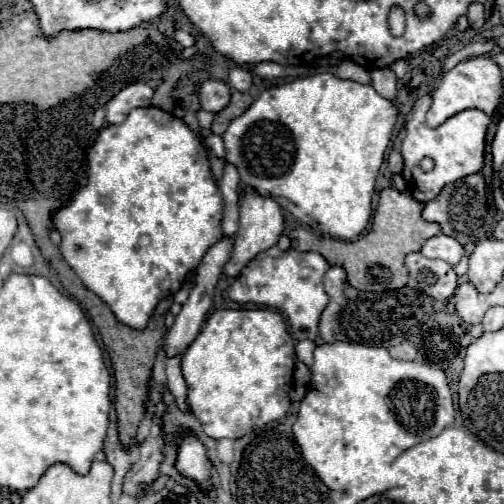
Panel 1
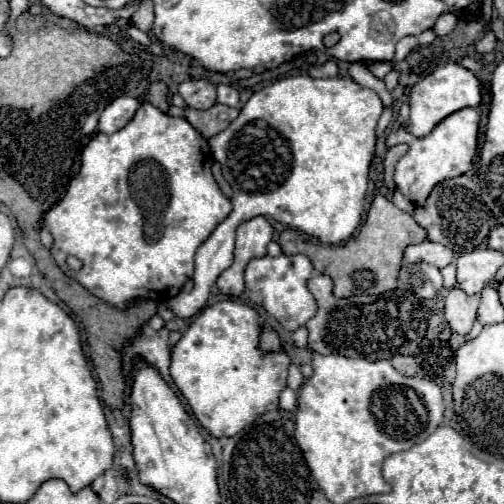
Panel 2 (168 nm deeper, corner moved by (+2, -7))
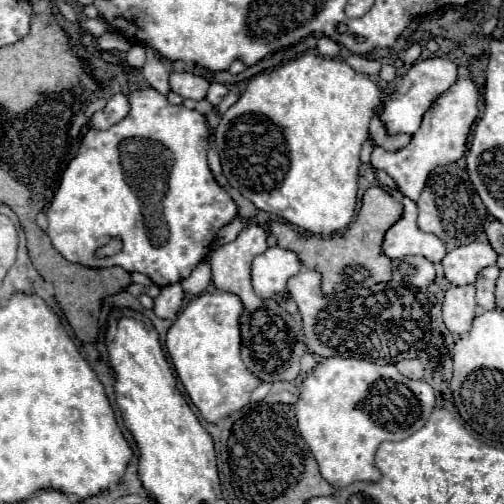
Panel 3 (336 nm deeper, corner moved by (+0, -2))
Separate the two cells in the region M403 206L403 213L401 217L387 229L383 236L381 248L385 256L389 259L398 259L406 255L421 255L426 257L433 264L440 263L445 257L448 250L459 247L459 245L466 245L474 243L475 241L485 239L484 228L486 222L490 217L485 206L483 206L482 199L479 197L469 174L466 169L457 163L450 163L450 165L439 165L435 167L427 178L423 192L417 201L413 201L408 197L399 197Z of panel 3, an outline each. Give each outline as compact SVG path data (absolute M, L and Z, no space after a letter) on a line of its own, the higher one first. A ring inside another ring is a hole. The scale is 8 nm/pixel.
M450 163L435 167L416 204L419 209L418 226L422 231L437 235L445 244L446 250L485 239L484 228L490 217L469 174L461 165Z
M399 197L403 206L401 217L387 229L381 248L389 259L398 259L406 255L421 255L433 264L440 263L448 250L443 241L418 226L419 209L416 201L408 197Z

